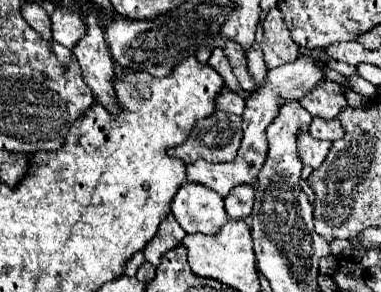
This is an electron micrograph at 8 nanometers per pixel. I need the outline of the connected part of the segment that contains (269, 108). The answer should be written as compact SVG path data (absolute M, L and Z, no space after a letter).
M299 55L297 61L285 63L281 67L271 69L267 73L265 83L253 95L247 97L247 105L245 105L245 111L243 111L243 139L241 139L241 147L239 147L237 157L231 163L197 161L197 165L187 165L187 181L203 183L203 185L211 187L213 191L217 191L221 197L225 197L235 185L241 185L241 183L255 185L257 183L257 173L261 171L261 165L263 165L265 153L267 153L265 129L275 119L281 101L303 97L321 79L325 79L325 73L323 73L325 69L329 69L329 65L321 59L317 59L317 57L311 57L311 55Z

